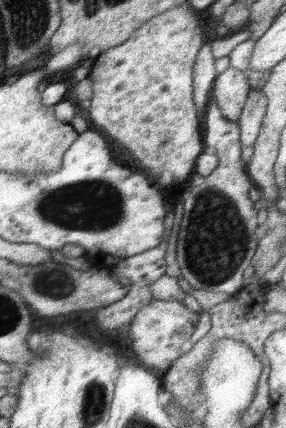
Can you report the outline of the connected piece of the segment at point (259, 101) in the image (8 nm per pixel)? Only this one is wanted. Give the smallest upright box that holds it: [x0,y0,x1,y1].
[238,90,268,148]

